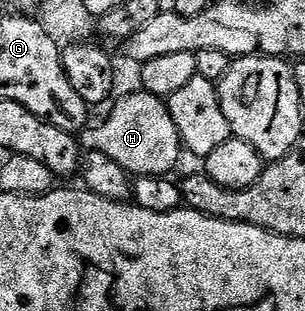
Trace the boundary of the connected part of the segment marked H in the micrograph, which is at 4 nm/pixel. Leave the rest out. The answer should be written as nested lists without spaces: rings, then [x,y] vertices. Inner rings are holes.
[[[136,91],[137,93],[131,93],[123,98],[121,98],[111,109],[107,119],[99,124],[97,127],[95,125],[88,126],[79,137],[79,143],[81,147],[86,151],[97,151],[101,152],[104,155],[107,155],[109,159],[113,159],[117,165],[119,165],[122,169],[124,169],[128,174],[138,177],[138,176],[166,176],[170,174],[173,170],[171,170],[177,163],[179,159],[179,155],[182,156],[183,146],[181,140],[178,135],[178,128],[175,127],[174,120],[171,119],[170,111],[168,109],[168,104],[157,96],[153,96],[150,93],[146,93],[144,91]]]

